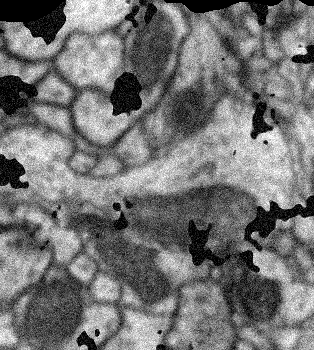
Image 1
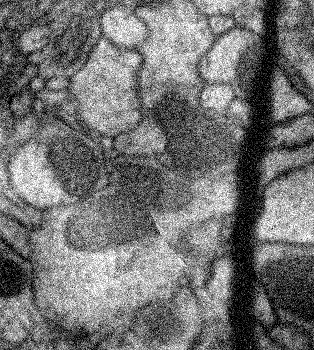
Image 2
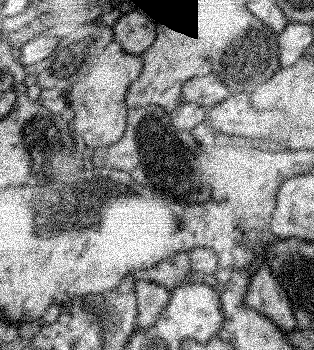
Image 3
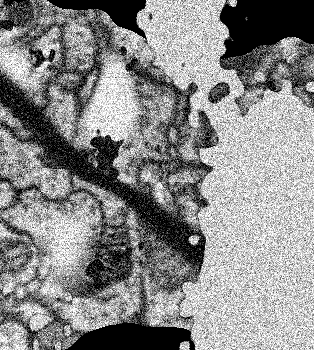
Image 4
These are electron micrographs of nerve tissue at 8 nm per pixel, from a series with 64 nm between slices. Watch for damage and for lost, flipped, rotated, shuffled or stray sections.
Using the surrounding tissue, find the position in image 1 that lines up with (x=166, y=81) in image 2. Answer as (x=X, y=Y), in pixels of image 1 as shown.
(x=150, y=314)

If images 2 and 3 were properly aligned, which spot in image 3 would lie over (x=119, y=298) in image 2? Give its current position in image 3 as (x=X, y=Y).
(x=66, y=285)

